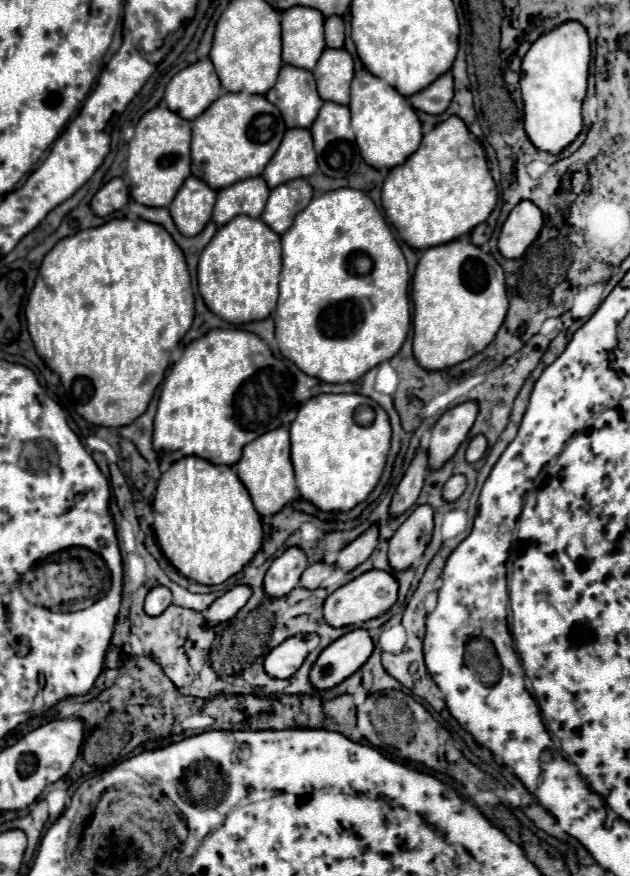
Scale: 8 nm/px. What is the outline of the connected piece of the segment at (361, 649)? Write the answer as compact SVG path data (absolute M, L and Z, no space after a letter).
M354 629L328 645L316 659L310 681L316 689L330 689L342 683L372 655L374 643L366 629Z

